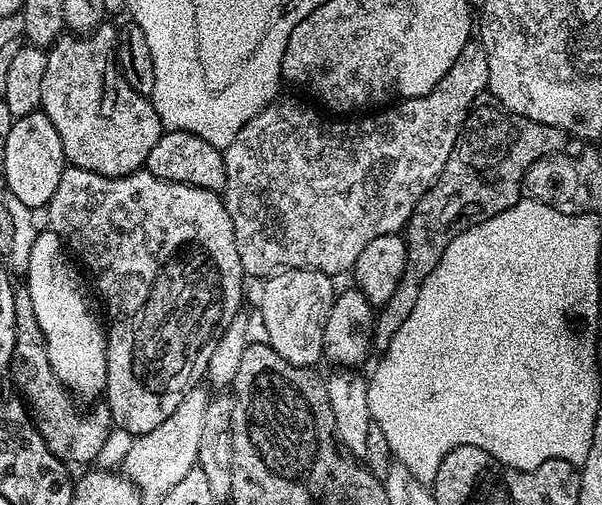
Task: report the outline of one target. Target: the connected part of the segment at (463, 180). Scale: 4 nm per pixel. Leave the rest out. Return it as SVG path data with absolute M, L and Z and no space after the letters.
M494 103L482 104L472 108L465 118L457 142L449 154L449 162L445 162L441 174L430 190L417 202L411 221L407 224L405 229L407 269L403 272L403 282L395 291L396 297L401 298L406 292L411 294L418 289L423 277L439 261L441 254L445 254L445 246L449 246L449 242L457 238L457 234L514 206L521 199L521 193L525 188L523 179L533 166L533 162L537 162L542 156L551 156L554 152L564 151L568 147L566 144L569 136L563 129L530 120Z

